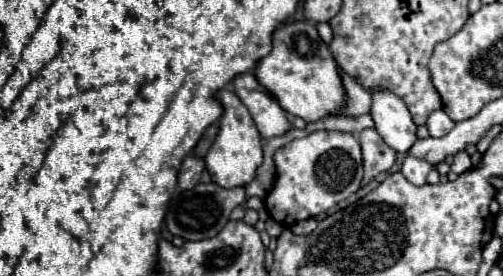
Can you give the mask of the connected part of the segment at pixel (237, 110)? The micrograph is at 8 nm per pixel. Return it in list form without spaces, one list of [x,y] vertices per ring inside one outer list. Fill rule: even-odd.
[[[228,84],[218,92],[218,98],[224,106],[224,114],[220,118],[220,132],[216,136],[216,142],[206,154],[206,168],[212,176],[212,182],[216,182],[222,188],[238,188],[246,186],[256,178],[256,170],[262,164],[262,140],[260,132],[254,126],[254,120],[248,112],[248,108],[240,102],[240,98],[234,94],[234,88]]]

